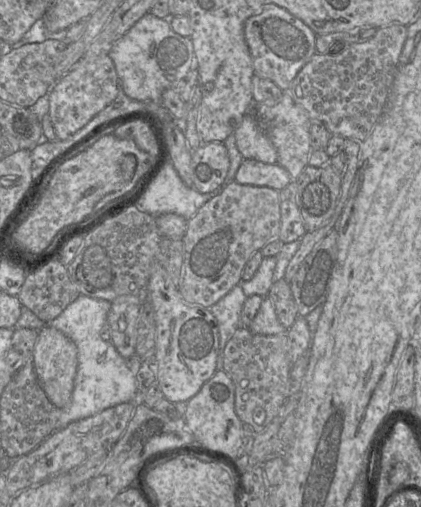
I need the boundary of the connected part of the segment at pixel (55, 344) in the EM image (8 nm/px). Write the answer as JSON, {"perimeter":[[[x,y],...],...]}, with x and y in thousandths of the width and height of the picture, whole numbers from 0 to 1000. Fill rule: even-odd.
{"perimeter":[[[107,641],[93,651],[78,690],[78,718],[90,753],[114,787],[147,807],[169,791],[176,750],[185,724],[185,688],[181,679],[138,649]]]}

